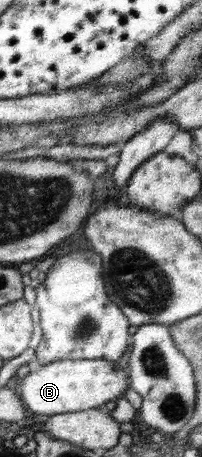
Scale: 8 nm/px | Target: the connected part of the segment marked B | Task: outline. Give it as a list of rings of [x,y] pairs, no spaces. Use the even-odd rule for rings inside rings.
[[[59,359],[47,365],[38,365],[35,361],[29,364],[31,372],[19,383],[19,397],[24,407],[33,415],[54,416],[60,413],[85,411],[93,407],[101,407],[107,401],[117,399],[127,391],[127,372],[120,368],[118,361],[109,360],[67,360]]]

